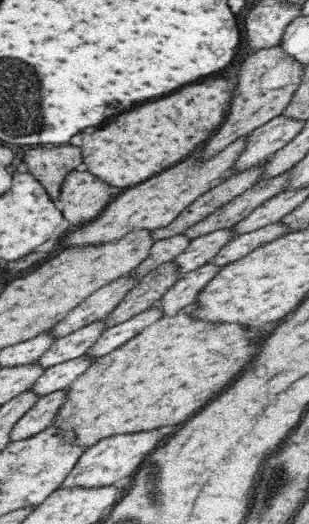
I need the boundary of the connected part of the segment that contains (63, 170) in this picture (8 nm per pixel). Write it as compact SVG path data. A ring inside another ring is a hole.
M66 144L60 148L36 148L28 150L24 154L24 160L28 162L28 170L36 180L42 182L42 186L48 190L50 198L58 198L60 186L68 172L76 170L76 166L82 164L80 148Z

